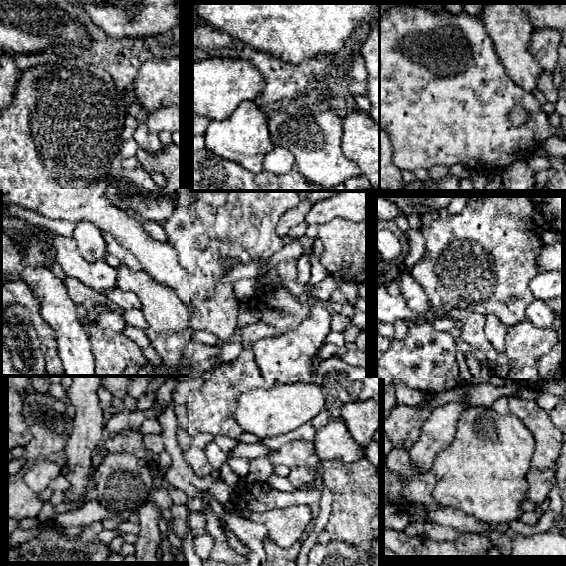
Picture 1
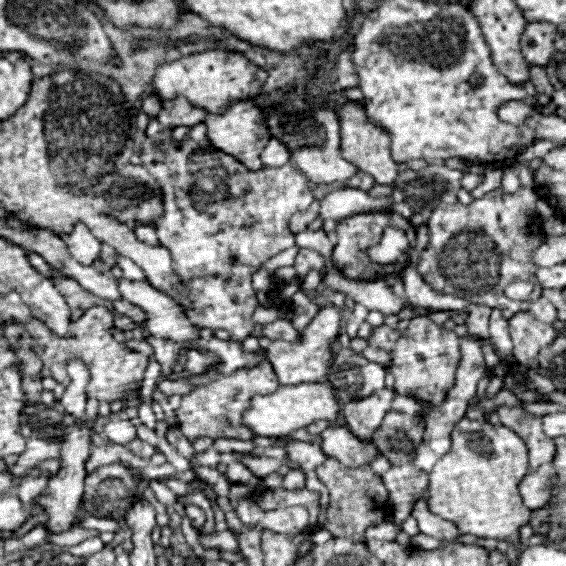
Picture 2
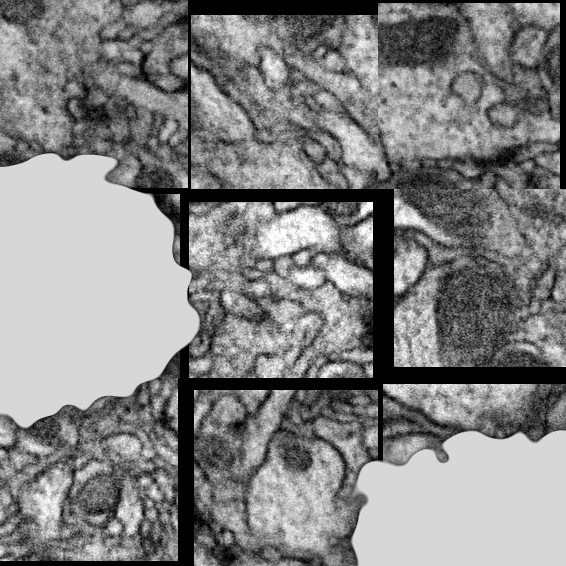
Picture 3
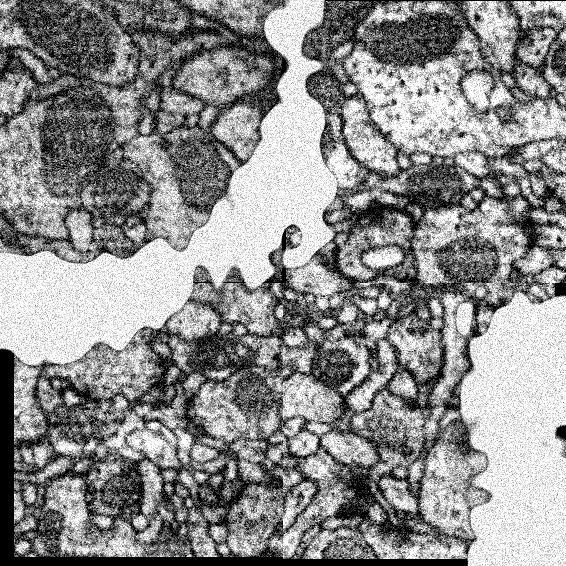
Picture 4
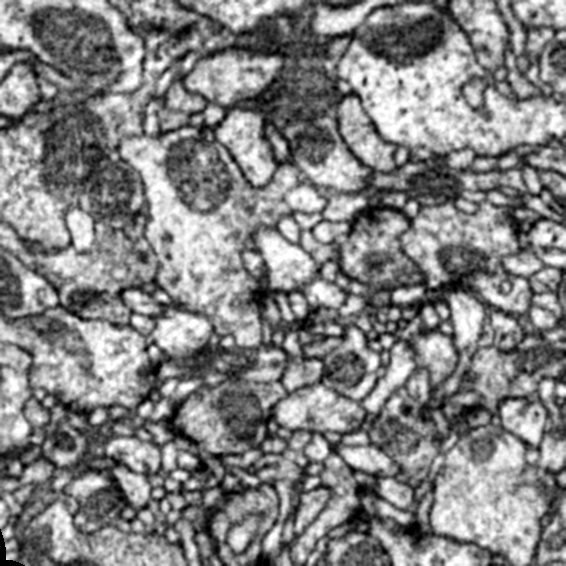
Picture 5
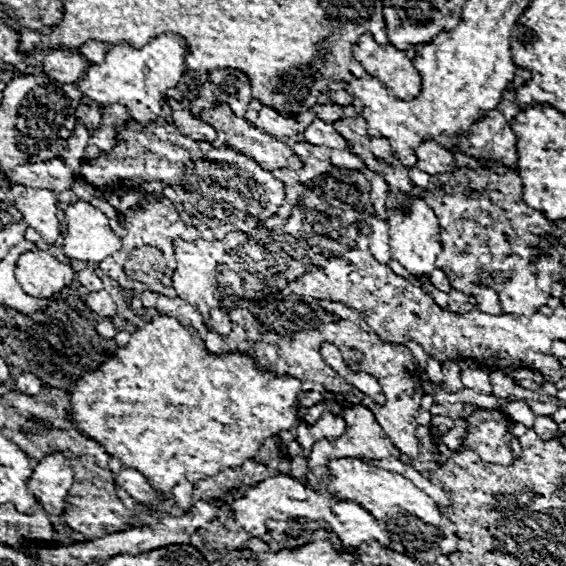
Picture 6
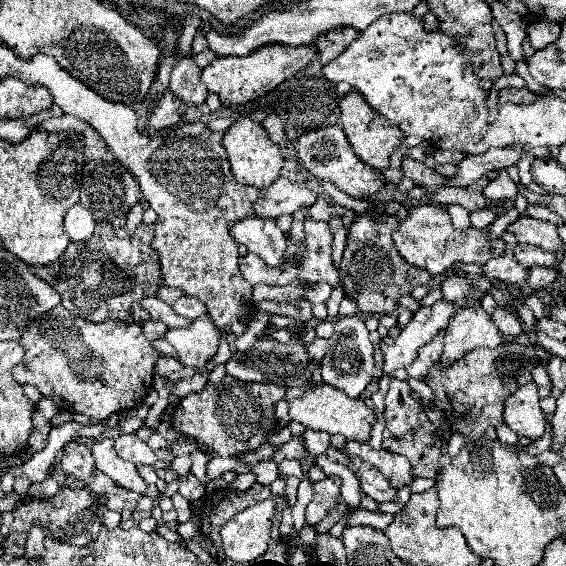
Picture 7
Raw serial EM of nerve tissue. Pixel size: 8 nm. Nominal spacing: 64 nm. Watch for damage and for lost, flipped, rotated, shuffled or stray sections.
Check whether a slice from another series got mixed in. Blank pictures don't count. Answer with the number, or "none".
6

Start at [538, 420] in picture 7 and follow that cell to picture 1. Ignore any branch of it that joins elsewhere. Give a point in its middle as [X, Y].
[548, 446]

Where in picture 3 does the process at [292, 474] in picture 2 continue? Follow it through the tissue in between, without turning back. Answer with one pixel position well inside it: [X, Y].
[283, 311]

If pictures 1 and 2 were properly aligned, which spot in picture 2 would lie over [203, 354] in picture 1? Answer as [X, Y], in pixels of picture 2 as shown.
[216, 350]

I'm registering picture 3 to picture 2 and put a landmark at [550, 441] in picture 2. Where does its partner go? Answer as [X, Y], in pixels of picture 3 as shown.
[366, 453]

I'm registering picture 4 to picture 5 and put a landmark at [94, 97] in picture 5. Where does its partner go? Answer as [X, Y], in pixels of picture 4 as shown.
[93, 95]

